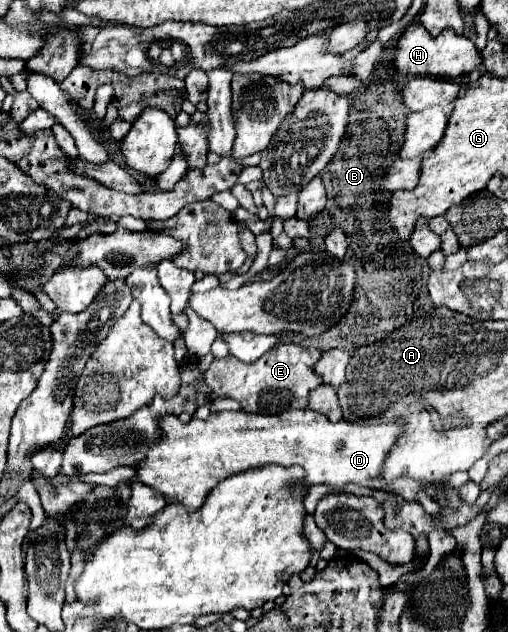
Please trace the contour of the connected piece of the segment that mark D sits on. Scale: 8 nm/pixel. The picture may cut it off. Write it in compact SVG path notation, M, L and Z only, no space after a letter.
M293 410L293 412L283 412L275 416L265 416L265 414L249 414L249 412L221 412L217 416L209 416L207 420L197 420L191 418L191 422L181 422L173 414L165 414L159 420L159 442L153 446L145 460L141 460L135 468L137 474L131 480L137 480L141 484L147 484L155 488L157 492L175 498L179 504L187 508L187 512L195 512L201 508L205 502L207 494L225 478L245 472L255 466L263 464L281 464L281 466L303 466L305 470L305 484L325 484L331 488L343 488L349 484L357 486L369 486L375 490L385 490L385 492L395 492L403 496L405 500L415 500L415 494L419 490L429 488L431 484L421 484L417 480L397 480L397 484L389 484L387 480L381 478L381 464L387 458L389 448L397 442L397 436L401 432L399 422L385 422L385 424L353 424L353 422L329 422L327 416L321 416L321 412L313 410Z

